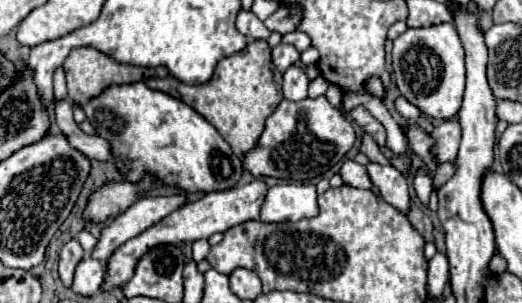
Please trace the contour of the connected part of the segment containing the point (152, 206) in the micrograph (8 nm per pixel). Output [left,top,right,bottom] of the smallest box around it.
[90,195,186,263]

